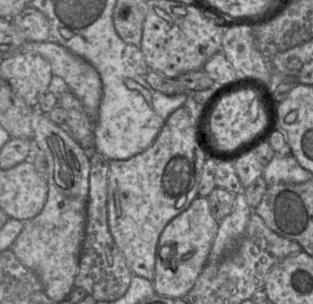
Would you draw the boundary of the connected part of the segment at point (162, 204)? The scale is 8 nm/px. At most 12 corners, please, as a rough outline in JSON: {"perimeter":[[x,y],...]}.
{"perimeter":[[181,106],[146,150],[109,162],[110,233],[155,276],[161,232],[198,196],[206,157]]}

